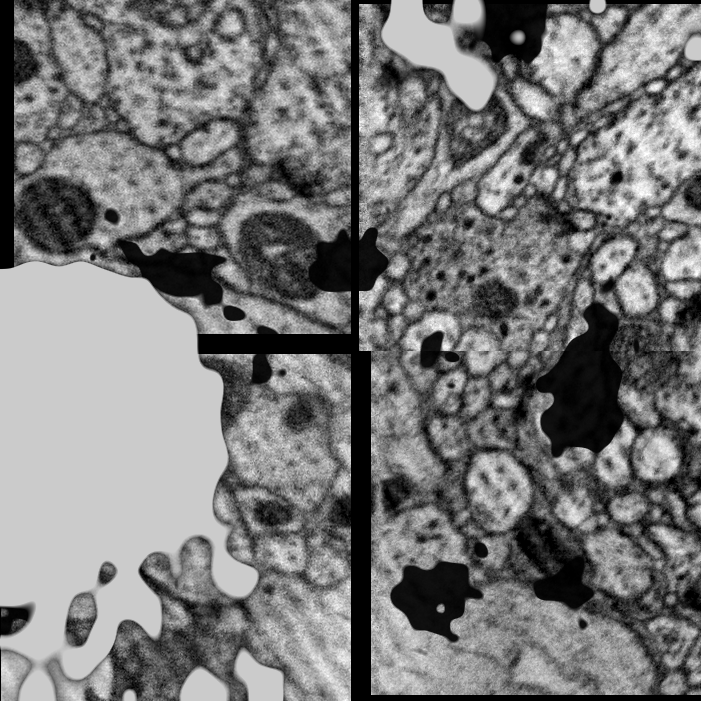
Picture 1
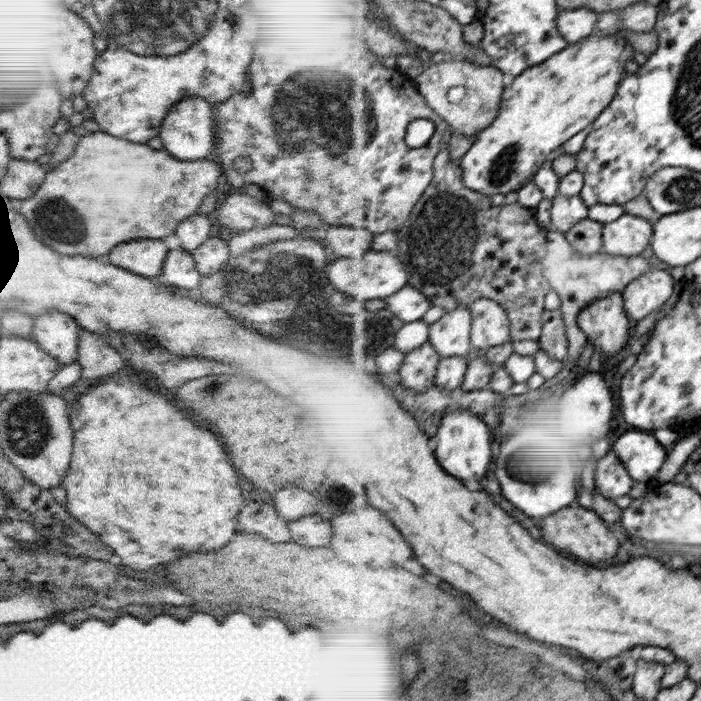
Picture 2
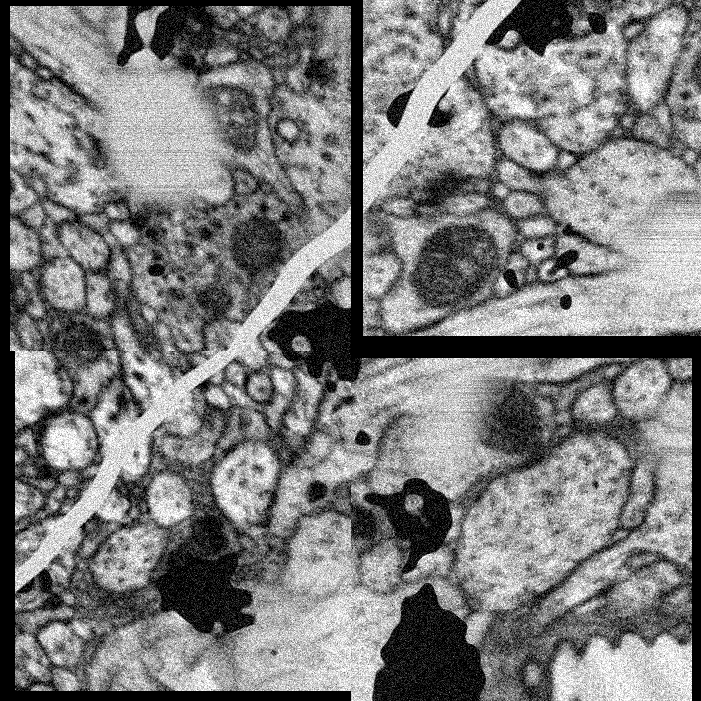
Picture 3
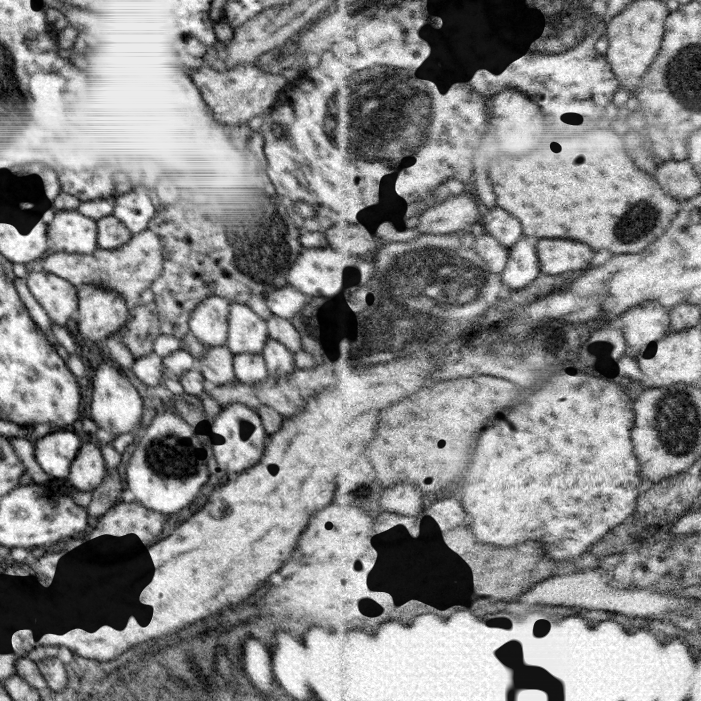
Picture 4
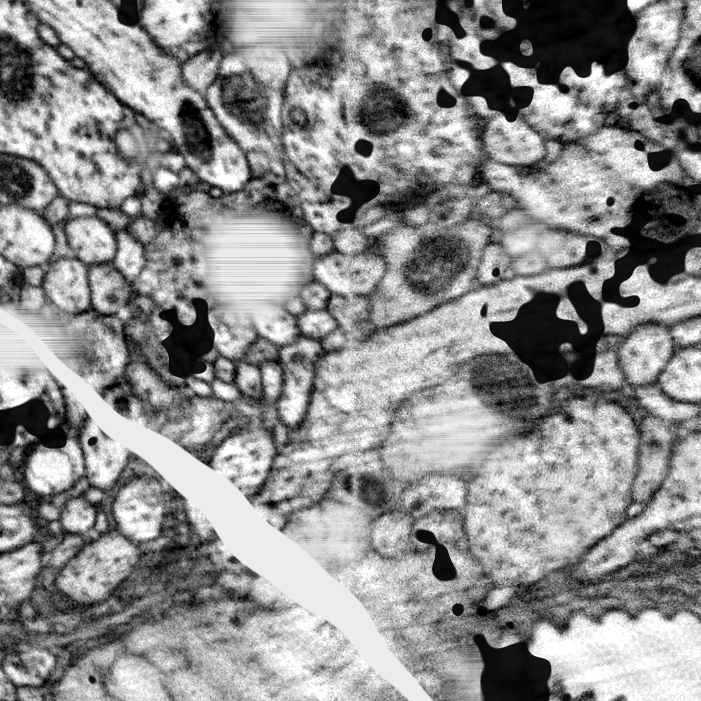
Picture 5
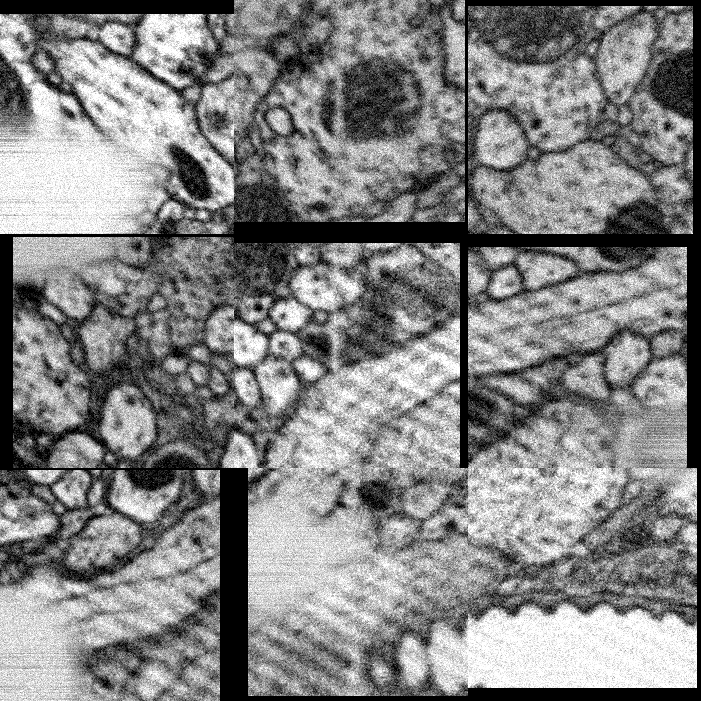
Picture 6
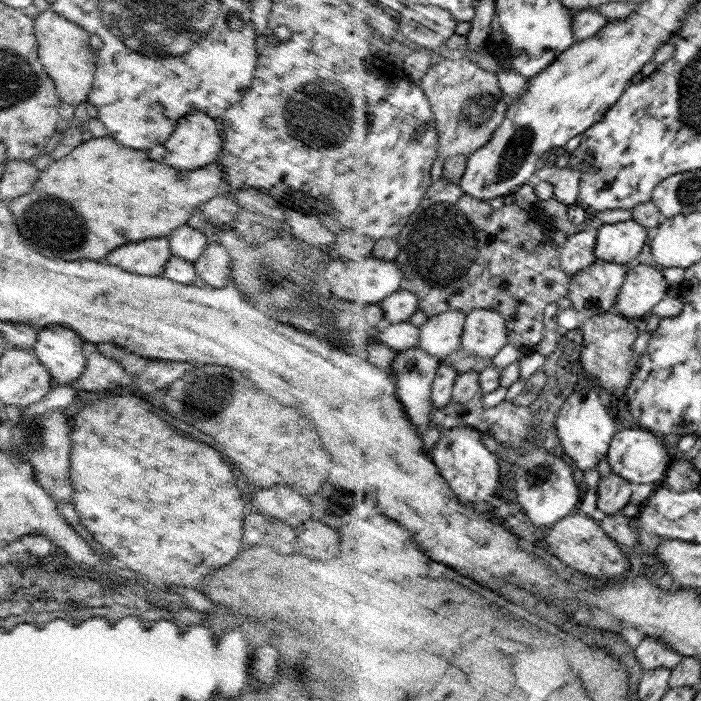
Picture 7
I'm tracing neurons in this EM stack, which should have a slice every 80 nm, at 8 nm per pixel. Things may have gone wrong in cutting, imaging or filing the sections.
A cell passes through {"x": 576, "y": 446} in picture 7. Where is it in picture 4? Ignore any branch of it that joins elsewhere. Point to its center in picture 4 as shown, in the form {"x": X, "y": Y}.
{"x": 116, "y": 405}

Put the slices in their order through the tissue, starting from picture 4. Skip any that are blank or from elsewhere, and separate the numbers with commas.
4, 2, 6, 7, 5, 3, 1

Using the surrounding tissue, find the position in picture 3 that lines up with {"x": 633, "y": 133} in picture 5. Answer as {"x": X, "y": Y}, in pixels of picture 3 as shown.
{"x": 641, "y": 142}

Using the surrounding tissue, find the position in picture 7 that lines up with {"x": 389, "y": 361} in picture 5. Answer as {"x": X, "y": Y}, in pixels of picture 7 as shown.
{"x": 321, "y": 372}

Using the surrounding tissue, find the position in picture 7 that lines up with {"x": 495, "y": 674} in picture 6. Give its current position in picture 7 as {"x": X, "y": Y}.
{"x": 200, "y": 687}

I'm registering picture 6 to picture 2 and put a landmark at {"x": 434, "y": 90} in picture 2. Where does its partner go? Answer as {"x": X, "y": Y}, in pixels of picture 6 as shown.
{"x": 263, "y": 78}

